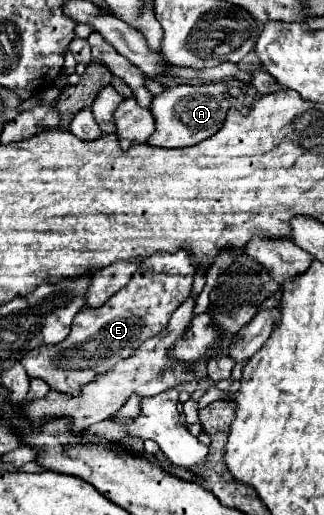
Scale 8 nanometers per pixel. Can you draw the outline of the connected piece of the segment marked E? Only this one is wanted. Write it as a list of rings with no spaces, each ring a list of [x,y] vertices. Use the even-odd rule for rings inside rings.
[[[180,249],[178,253],[154,253],[150,259],[142,261],[130,283],[114,293],[102,307],[84,307],[74,317],[72,331],[62,343],[42,345],[30,351],[22,359],[24,369],[30,377],[46,381],[50,389],[80,395],[82,387],[94,381],[98,373],[112,369],[120,359],[130,357],[142,341],[166,329],[170,315],[182,305],[184,299],[190,297],[196,269],[196,261],[190,253],[186,253],[186,249]]]

